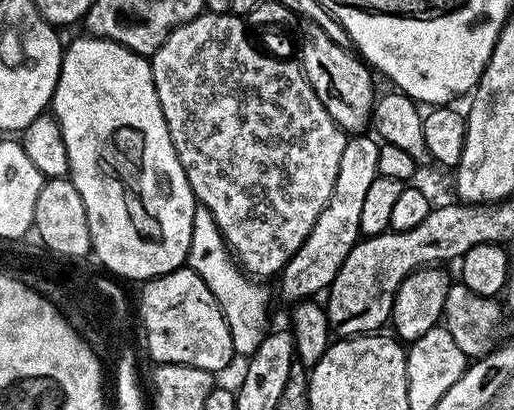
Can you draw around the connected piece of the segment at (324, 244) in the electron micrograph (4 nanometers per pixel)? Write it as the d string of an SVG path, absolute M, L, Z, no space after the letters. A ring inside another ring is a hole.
M353 134L346 139L343 146L343 158L339 162L339 178L335 178L335 190L331 190L331 198L327 202L327 206L323 206L323 214L319 214L319 218L315 218L315 226L311 226L311 234L307 234L303 246L299 246L297 253L285 263L279 273L281 296L283 299L289 300L288 302L316 297L316 292L324 293L328 289L329 283L335 278L335 274L339 274L339 266L343 266L349 251L357 245L361 236L359 217L363 211L363 201L365 201L368 188L371 187L371 182L375 182L375 178L381 171L381 144L372 135L369 135L370 137L365 135Z

